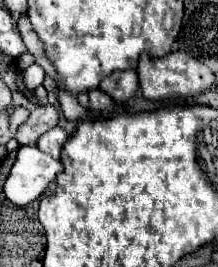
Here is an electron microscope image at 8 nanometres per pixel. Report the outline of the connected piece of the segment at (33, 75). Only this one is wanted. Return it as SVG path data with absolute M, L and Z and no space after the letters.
M32 64L23 71L23 79L25 86L29 90L35 90L42 85L45 77L45 72L38 64Z

